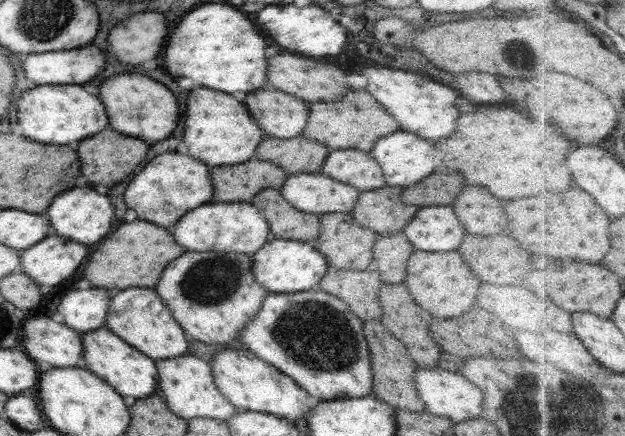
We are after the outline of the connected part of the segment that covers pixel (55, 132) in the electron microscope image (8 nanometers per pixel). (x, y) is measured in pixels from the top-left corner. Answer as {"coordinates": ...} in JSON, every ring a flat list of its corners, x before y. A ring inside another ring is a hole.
{"coordinates":[[42,85,28,89,16,101,16,119,22,129,22,135,36,143,52,143,52,145,66,145,70,141,80,141,98,133,106,125,106,115,102,103,88,95,78,85,56,87,56,85]]}

